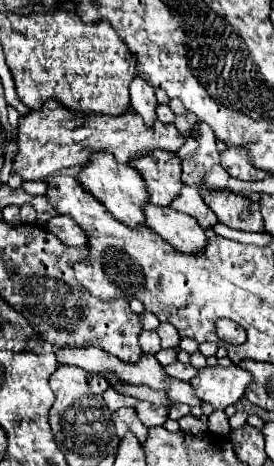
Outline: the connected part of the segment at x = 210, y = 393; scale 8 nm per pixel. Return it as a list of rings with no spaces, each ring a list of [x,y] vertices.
[[[205,366],[199,374],[189,382],[195,390],[199,400],[213,404],[213,408],[225,410],[227,406],[235,404],[253,382],[253,376],[239,368],[239,366]]]

